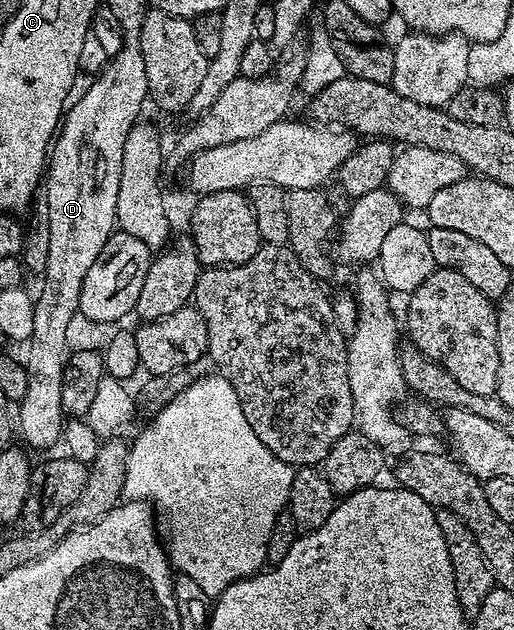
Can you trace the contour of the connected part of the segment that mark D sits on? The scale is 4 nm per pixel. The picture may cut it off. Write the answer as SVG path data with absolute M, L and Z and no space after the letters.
M127 32L123 35L121 52L110 55L107 65L94 75L91 87L85 98L74 104L64 113L57 137L49 150L49 165L45 170L45 201L49 212L48 258L41 269L43 275L43 295L35 298L33 312L33 336L26 343L27 379L29 389L17 403L17 430L35 450L50 451L51 445L63 437L65 415L61 404L63 372L68 369L68 355L63 354L63 334L71 313L79 313L81 284L89 276L89 268L97 264L101 248L111 238L116 229L118 184L121 180L122 152L126 137L135 123L140 121L139 113L143 110L143 101L148 101L145 60L141 57L141 44L138 33Z

